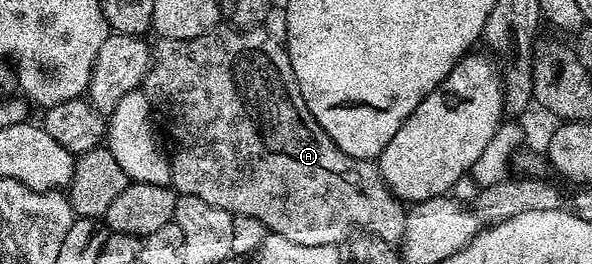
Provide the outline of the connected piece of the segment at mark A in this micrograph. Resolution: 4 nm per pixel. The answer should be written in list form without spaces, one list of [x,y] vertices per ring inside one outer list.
[[[219,25],[200,37],[158,39],[156,50],[152,55],[150,71],[146,75],[144,92],[150,99],[153,110],[159,116],[162,114],[166,118],[166,127],[170,130],[171,137],[174,138],[174,151],[172,149],[172,154],[169,156],[170,182],[178,195],[200,197],[200,201],[208,201],[208,205],[216,205],[220,209],[230,212],[233,216],[254,217],[257,221],[263,223],[267,232],[279,234],[280,237],[286,237],[299,245],[342,245],[355,232],[375,235],[395,245],[401,244],[405,240],[407,208],[402,200],[397,199],[390,192],[390,186],[382,180],[382,175],[378,172],[377,162],[373,159],[357,159],[348,153],[344,153],[332,141],[332,137],[328,137],[328,133],[324,133],[324,129],[320,129],[316,117],[312,117],[312,113],[300,93],[300,85],[296,81],[296,73],[292,73],[292,61],[288,57],[285,46],[275,38],[270,37],[265,30],[239,29],[229,25]]]

